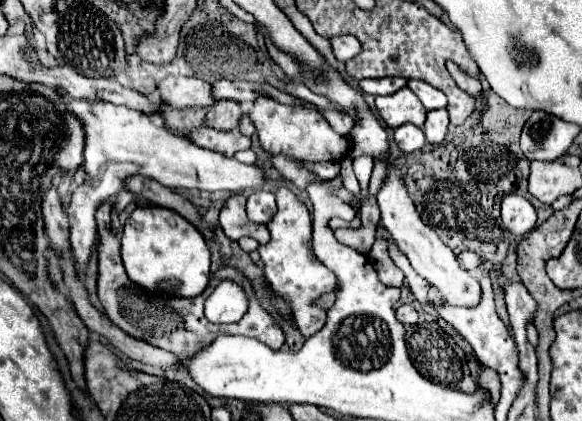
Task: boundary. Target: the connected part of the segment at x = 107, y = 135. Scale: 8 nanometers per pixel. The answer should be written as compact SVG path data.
M62 93L70 111L78 113L82 119L82 127L86 131L86 147L84 147L84 171L86 181L74 189L72 201L68 205L70 215L70 241L74 251L74 261L78 265L78 273L82 275L94 247L96 239L96 211L98 207L116 197L124 189L124 181L134 175L150 177L164 187L194 187L202 191L232 191L240 193L244 189L256 189L264 183L264 171L258 165L244 165L236 159L226 159L216 151L206 151L204 147L194 145L190 139L168 131L166 127L154 125L148 115L138 113L130 107L112 105L106 101L76 101Z

